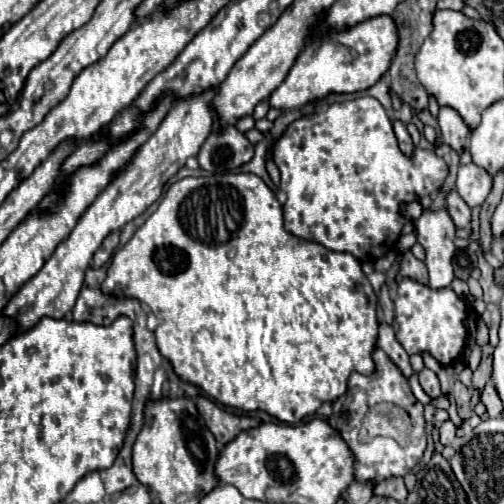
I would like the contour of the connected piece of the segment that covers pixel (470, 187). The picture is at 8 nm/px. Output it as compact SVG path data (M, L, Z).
M466 164L458 168L456 190L470 208L480 206L490 194L490 188L492 188L492 176L486 170L480 170L480 166Z

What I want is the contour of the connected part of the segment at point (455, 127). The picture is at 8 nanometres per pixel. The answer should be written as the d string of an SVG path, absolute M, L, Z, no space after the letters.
M442 106L440 114L438 114L438 124L440 124L442 140L460 152L464 148L468 132L470 132L466 122L460 118L460 114L456 114L456 110L452 110L450 106Z

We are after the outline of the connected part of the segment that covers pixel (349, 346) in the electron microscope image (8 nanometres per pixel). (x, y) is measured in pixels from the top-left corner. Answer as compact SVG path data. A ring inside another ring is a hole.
M214 174L202 178L188 176L174 182L162 196L158 210L144 222L144 226L140 226L134 232L128 244L114 254L102 290L106 294L130 296L148 304L148 308L158 318L158 328L154 332L156 344L162 356L170 360L174 372L182 380L200 386L210 398L226 406L234 406L240 410L264 410L270 416L278 418L280 422L298 424L302 418L314 414L324 402L334 402L336 398L340 398L346 392L348 376L352 372L368 376L374 370L372 352L378 342L378 318L376 318L378 298L368 278L364 276L360 262L348 252L332 252L322 244L300 240L294 234L286 232L282 226L280 202L276 200L274 192L262 182L262 178L258 178L256 174ZM356 284L362 284L362 290L354 290Z

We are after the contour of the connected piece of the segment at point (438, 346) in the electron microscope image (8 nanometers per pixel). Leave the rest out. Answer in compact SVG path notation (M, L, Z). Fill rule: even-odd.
M400 278L394 294L394 308L396 308L396 324L398 324L396 336L408 354L428 352L444 368L454 364L454 360L460 356L462 348L468 342L466 318L470 306L466 298L460 298L452 288L432 290L430 286L420 284L412 278Z

